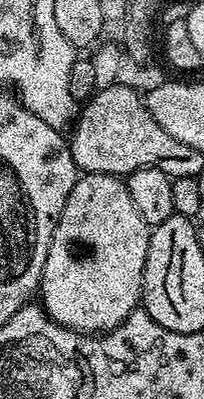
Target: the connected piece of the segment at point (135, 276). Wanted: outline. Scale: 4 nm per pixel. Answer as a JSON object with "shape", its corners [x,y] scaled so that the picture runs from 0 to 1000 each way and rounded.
{"shape":[[[412,436],[377,444],[363,471],[304,521],[294,546],[275,554],[275,569],[245,602],[245,622],[225,632],[225,672],[206,672],[206,702],[186,729],[191,754],[206,759],[206,774],[284,812],[333,817],[348,827],[397,832],[525,832],[593,817],[637,792],[652,777],[672,774],[696,757],[696,729],[706,722],[706,674],[716,672],[716,632],[735,612],[735,571],[716,551],[696,551],[696,539],[676,534],[676,521],[657,521],[657,501],[637,501],[637,481],[623,464],[564,436]]]}

